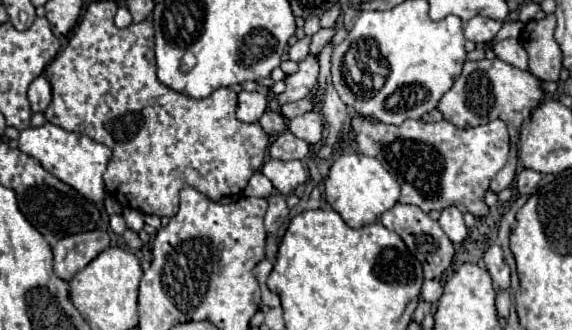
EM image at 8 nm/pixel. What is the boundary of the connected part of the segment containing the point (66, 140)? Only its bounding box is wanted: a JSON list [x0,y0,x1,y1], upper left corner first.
[18,122,112,202]

